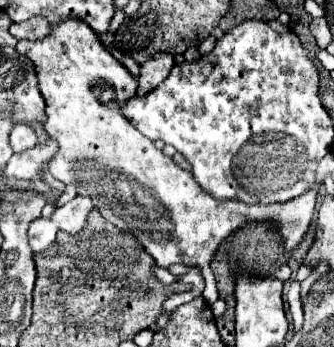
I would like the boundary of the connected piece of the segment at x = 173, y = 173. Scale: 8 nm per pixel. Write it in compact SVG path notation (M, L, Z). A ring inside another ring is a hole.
M66 18L58 24L50 24L50 34L42 40L20 40L16 44L16 50L28 56L36 66L38 86L46 100L46 132L50 138L54 138L60 144L60 150L56 158L50 160L48 170L50 174L64 182L74 184L78 188L80 196L90 196L102 200L100 214L112 222L116 228L124 232L132 232L138 242L146 248L146 252L156 260L156 264L168 268L172 264L188 264L188 266L200 266L205 286L202 296L210 305L218 298L216 279L209 270L210 263L218 246L238 230L242 230L250 222L268 224L276 234L284 240L284 252L286 256L292 256L292 252L300 246L300 242L306 238L306 232L310 228L314 208L316 208L316 196L318 188L314 186L306 194L278 204L244 204L238 200L218 200L212 198L202 186L196 182L192 172L186 172L180 168L170 156L166 156L162 150L154 146L152 140L138 134L130 122L120 112L120 106L126 98L132 98L136 94L138 82L128 74L128 70L104 48L100 36L90 30L90 26L80 18Z

